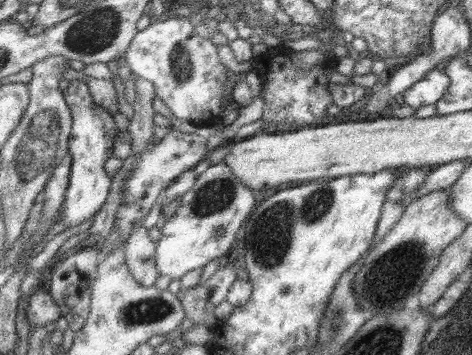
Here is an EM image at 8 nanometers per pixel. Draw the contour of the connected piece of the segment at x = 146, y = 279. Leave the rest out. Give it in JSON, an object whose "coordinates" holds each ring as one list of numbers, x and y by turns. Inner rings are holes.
{"coordinates":[[142,221,130,229,124,249,124,261,134,281,140,286,153,286,159,273,156,269,156,242,148,237]]}

